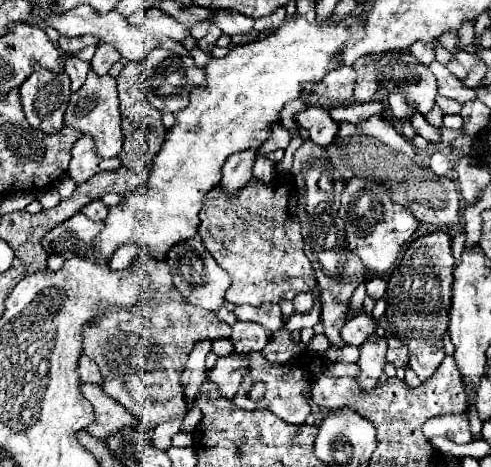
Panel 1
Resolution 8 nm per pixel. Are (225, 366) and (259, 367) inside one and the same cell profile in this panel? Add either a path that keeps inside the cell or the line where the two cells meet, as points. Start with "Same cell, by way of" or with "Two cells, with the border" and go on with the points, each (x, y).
Two cells, with the border (232, 400), (236, 396), (236, 393), (239, 392), (240, 385), (244, 382), (245, 374), (248, 374), (249, 371), (249, 359), (247, 358), (247, 354)

